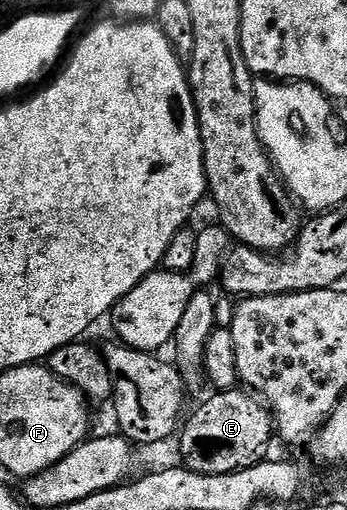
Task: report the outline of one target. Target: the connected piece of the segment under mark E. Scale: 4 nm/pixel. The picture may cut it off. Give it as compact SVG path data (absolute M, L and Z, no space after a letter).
M241 387L217 391L212 395L214 397L207 398L193 414L188 414L180 430L184 468L203 475L227 475L240 469L255 467L259 462L266 460L270 456L269 444L275 441L275 422L269 406L260 397Z

